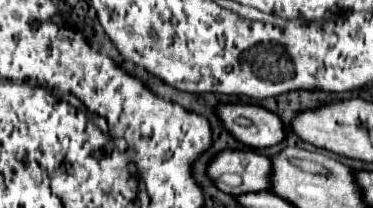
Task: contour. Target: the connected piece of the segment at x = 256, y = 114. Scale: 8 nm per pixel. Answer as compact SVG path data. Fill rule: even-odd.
M218 103L216 115L222 127L248 147L272 147L284 139L282 121L264 107L242 103Z

